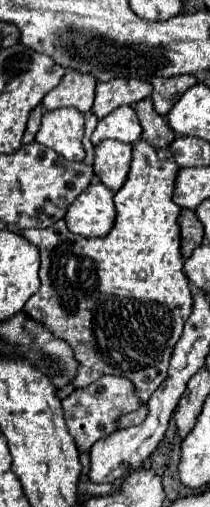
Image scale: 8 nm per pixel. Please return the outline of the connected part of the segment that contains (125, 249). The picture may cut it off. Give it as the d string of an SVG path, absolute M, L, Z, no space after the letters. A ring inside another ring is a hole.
M136 141L128 179L114 195L118 217L106 237L82 239L72 235L64 225L64 219L46 229L24 229L20 233L40 251L40 289L26 301L22 311L72 347L74 359L78 361L78 373L72 379L72 385L78 389L88 387L104 375L118 375L132 381L140 401L146 403L168 377L170 355L190 315L188 309L192 309L192 293L182 271L180 229L176 227L180 207L172 203L178 169L180 167L168 149L160 151L148 143Z

